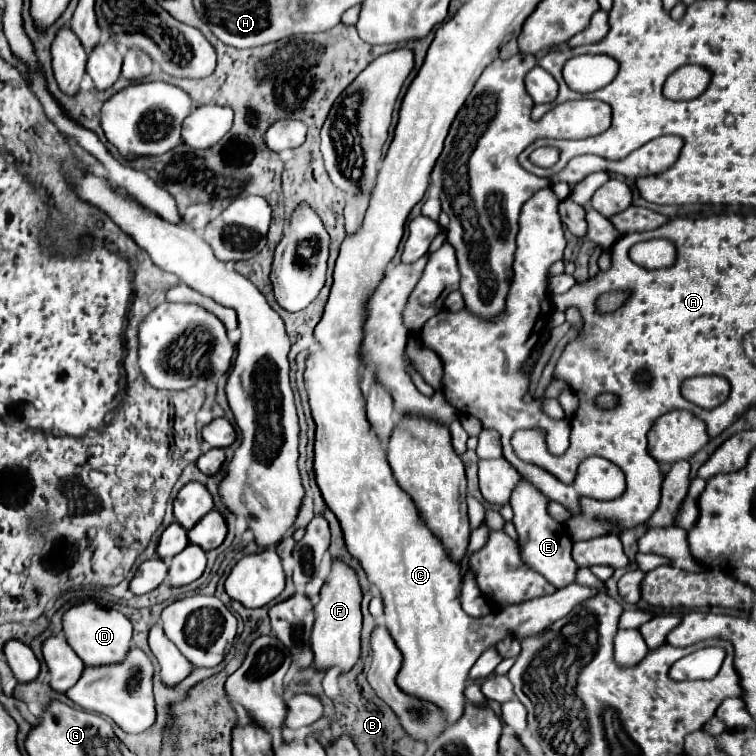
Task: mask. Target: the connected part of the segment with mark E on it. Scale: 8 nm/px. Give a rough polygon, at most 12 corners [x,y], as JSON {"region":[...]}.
{"region":[[522,477],[510,497],[522,557],[552,585],[576,581],[572,539]]}

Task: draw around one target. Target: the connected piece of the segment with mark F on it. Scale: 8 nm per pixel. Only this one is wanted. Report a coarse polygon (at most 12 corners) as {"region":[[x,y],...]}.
{"region":[[342,561],[314,607],[314,667],[348,673],[360,659],[356,573]]}

